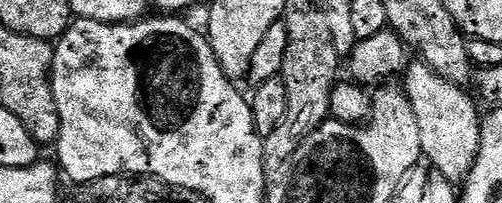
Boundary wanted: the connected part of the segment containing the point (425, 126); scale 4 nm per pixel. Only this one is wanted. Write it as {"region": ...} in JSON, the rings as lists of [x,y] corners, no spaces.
{"region":[[[409,63],[406,71],[403,73],[403,76],[405,76],[404,84],[402,83],[402,91],[408,97],[410,106],[414,110],[414,118],[418,120],[418,135],[422,138],[421,157],[430,165],[431,171],[442,174],[442,177],[448,179],[451,184],[455,186],[459,185],[461,182],[467,180],[478,156],[482,112],[476,109],[477,101],[475,99],[472,101],[464,93],[465,89],[463,87],[449,84],[448,81],[431,72],[424,63],[415,63]]]}

